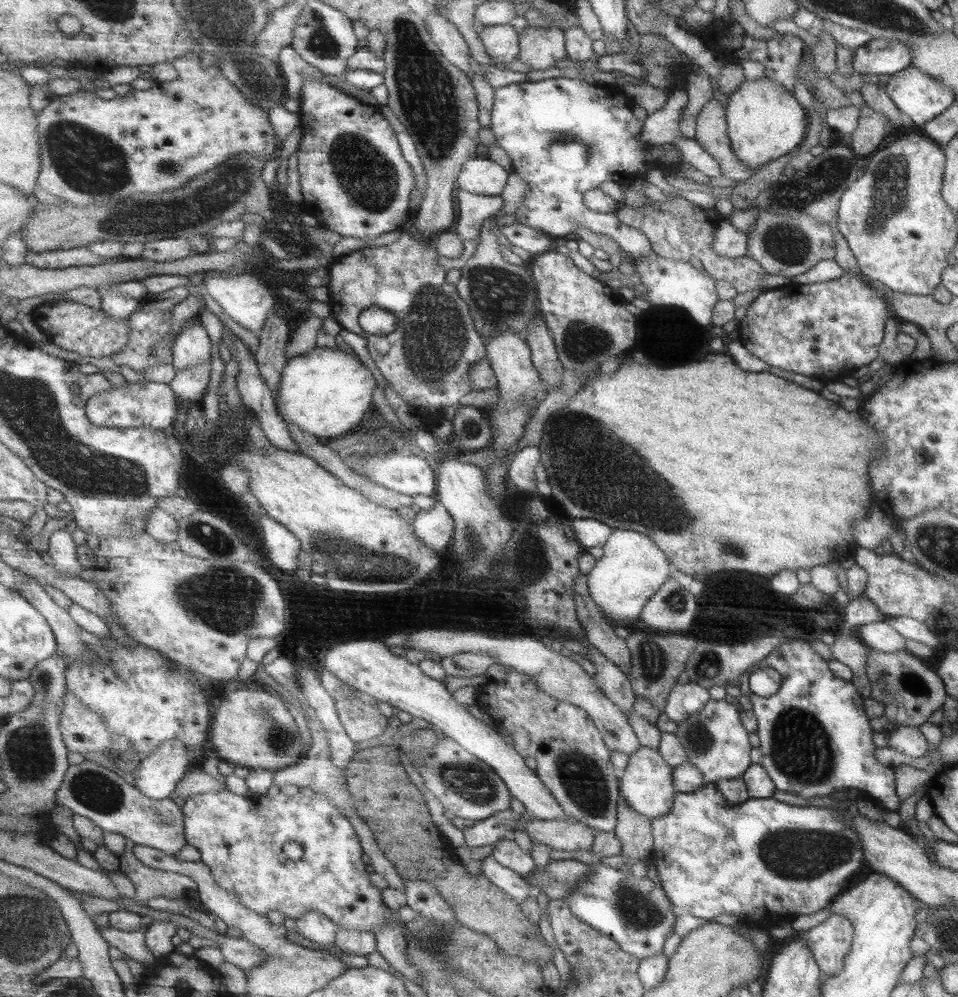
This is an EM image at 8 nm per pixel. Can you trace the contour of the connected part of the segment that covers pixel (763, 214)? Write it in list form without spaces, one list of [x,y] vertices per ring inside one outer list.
[[[758,209],[754,223],[747,236],[747,252],[756,263],[764,268],[766,274],[775,274],[791,278],[807,272],[820,260],[833,260],[835,240],[831,223],[817,220],[807,213],[780,215]]]

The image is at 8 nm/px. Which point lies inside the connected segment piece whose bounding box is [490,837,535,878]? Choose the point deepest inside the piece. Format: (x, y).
(506, 852)

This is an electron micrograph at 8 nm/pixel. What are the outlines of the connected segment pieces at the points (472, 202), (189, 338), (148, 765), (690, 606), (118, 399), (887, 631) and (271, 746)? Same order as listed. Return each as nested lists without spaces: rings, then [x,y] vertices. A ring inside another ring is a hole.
[[[461,188],[457,198],[460,217],[456,222],[456,232],[464,242],[477,241],[481,236],[483,222],[498,212],[503,204],[502,198],[499,195],[481,196]]]
[[[200,322],[183,329],[174,344],[171,365],[177,371],[191,368],[196,364],[211,364],[213,360],[213,342]]]
[[[181,739],[166,740],[133,772],[135,786],[149,798],[170,798],[191,764],[192,754]]]
[[[667,578],[643,604],[640,620],[659,632],[683,632],[689,628],[697,602],[693,595],[681,588],[675,580]]]
[[[169,382],[128,383],[126,387],[115,387],[109,392],[100,392],[88,400],[86,413],[89,420],[100,427],[116,429],[153,427],[168,429],[177,420],[179,402]]]
[[[884,620],[868,622],[855,631],[866,646],[873,650],[889,654],[905,648],[906,640]]]
[[[247,685],[227,694],[213,715],[212,731],[209,738],[210,746],[219,754],[220,760],[233,761],[237,765],[245,765],[252,769],[279,770],[299,762],[305,757],[303,736],[299,724],[295,722],[291,710],[270,689]]]

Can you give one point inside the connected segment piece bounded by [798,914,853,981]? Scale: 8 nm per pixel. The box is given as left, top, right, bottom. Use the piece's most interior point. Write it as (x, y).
(829, 942)

